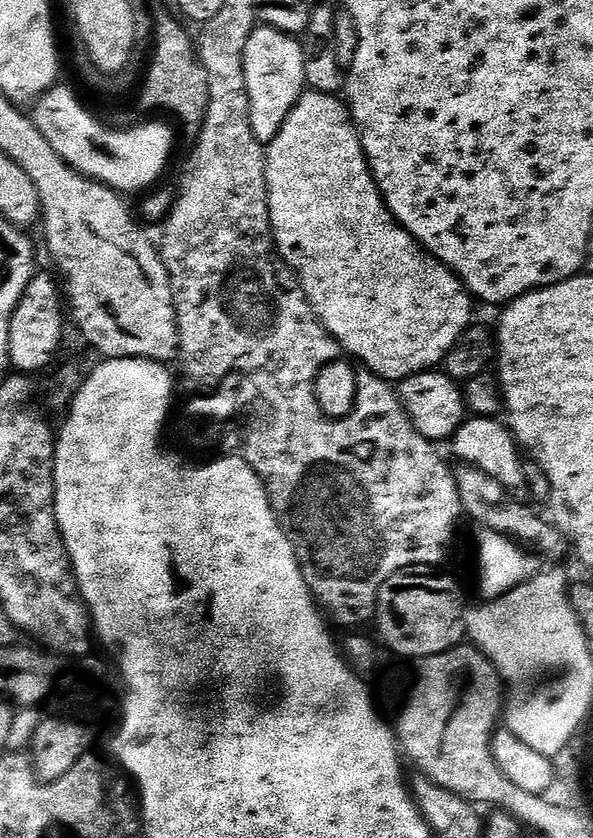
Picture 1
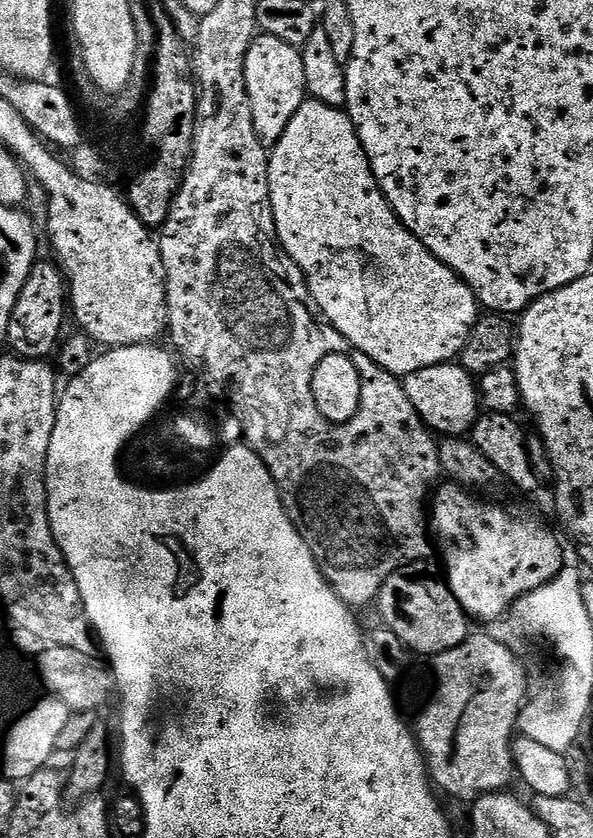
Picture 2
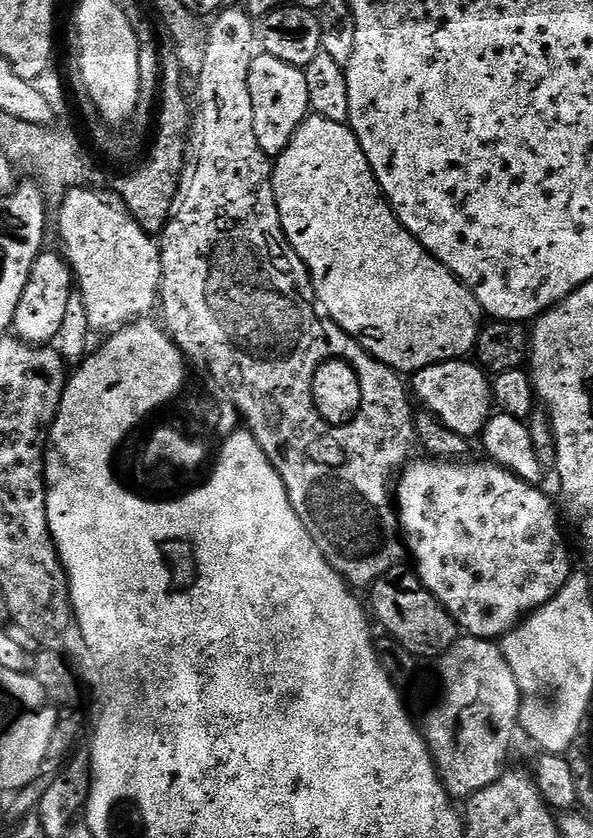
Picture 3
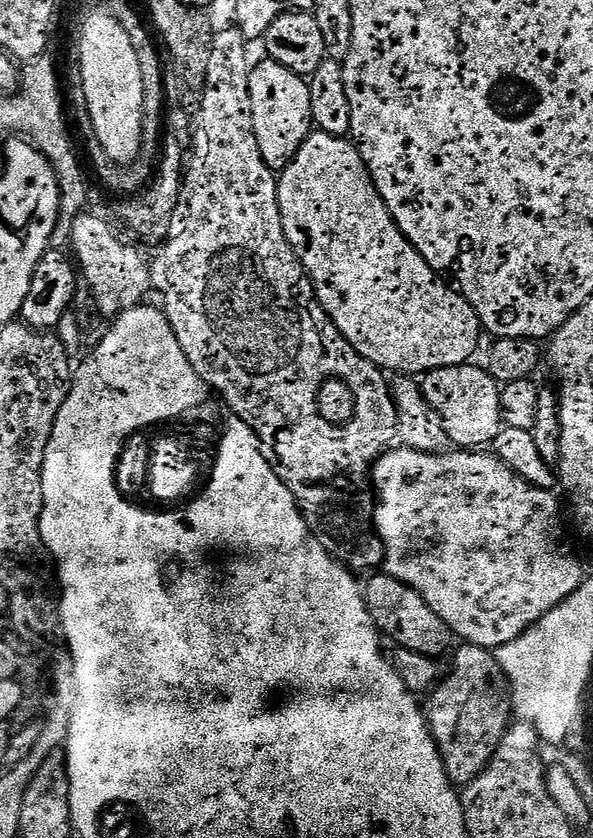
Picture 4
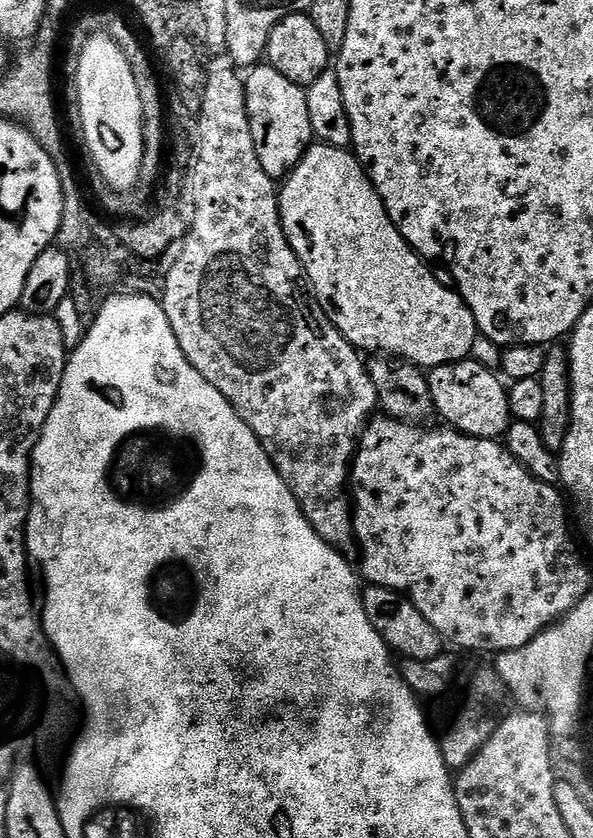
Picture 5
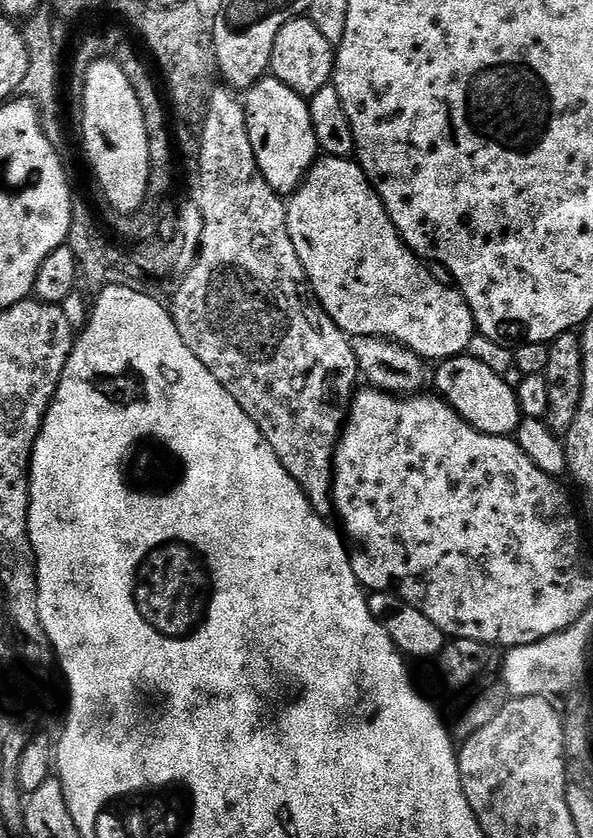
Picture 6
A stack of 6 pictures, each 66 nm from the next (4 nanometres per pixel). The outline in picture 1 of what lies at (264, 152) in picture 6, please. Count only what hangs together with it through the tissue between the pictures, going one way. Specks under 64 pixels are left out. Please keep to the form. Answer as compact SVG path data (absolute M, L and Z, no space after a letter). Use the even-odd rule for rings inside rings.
M258 26L244 47L244 73L250 98L250 126L254 130L254 138L267 146L278 130L282 130L282 122L286 122L290 110L294 110L306 91L303 43L295 36Z

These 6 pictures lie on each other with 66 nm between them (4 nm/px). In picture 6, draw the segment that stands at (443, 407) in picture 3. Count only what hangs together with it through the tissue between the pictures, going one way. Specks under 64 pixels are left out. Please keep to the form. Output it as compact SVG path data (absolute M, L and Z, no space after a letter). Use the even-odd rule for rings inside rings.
M473 354L451 356L435 365L436 388L442 399L474 430L491 436L512 436L522 419L516 389L507 384L490 365Z

